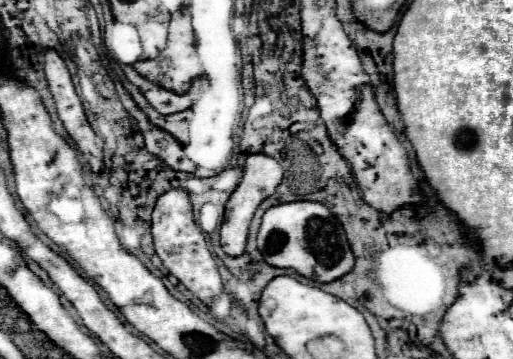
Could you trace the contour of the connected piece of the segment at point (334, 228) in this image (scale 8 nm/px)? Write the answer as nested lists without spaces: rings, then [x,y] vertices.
[[[288,202],[266,210],[258,232],[258,250],[264,260],[276,268],[292,268],[304,278],[332,282],[354,268],[354,254],[340,220],[322,202]]]

